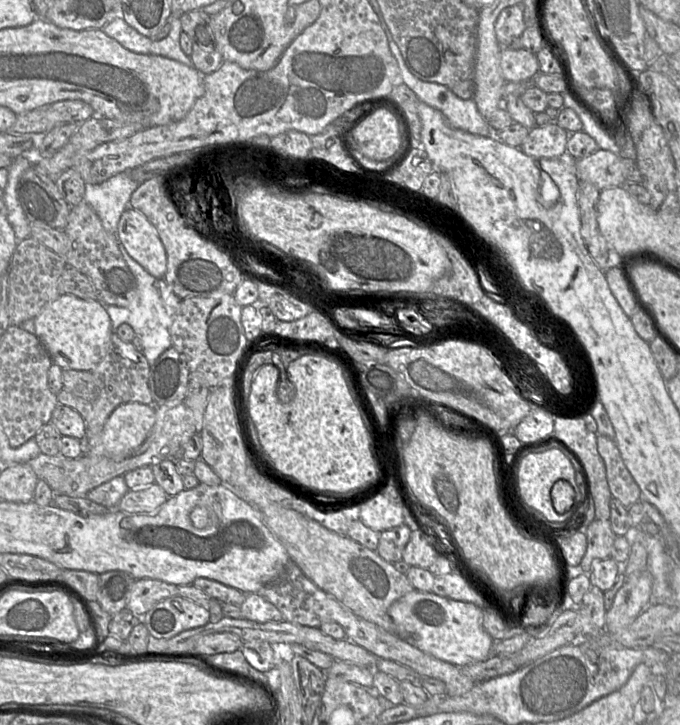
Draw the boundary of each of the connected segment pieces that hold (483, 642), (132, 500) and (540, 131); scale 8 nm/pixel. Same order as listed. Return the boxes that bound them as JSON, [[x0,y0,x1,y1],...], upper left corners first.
[[388,590,493,667],[117,483,169,513],[519,124,570,158]]

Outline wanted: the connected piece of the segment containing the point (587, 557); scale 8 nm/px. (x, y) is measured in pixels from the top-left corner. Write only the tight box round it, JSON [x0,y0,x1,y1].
[579,519,615,574]

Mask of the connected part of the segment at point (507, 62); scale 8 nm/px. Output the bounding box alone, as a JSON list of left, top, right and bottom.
[500,48,540,82]

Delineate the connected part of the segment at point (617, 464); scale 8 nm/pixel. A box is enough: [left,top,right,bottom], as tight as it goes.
[597,434,641,508]

